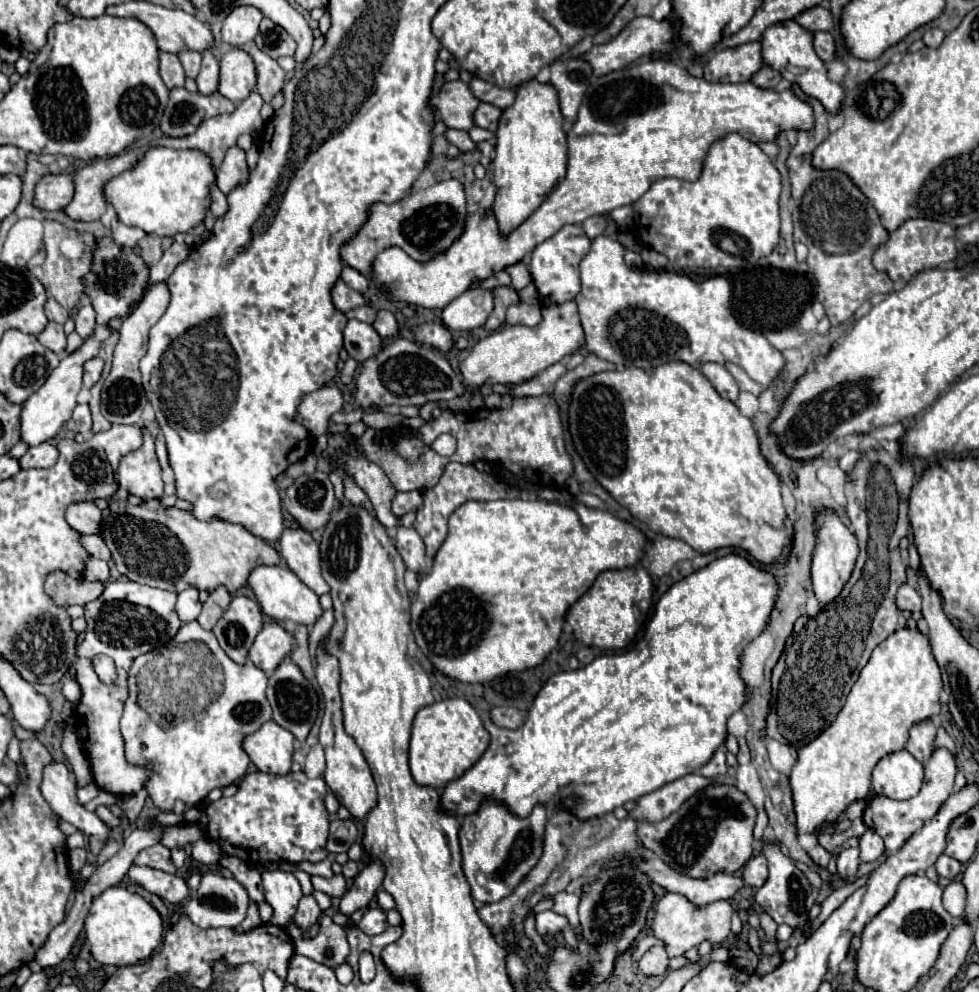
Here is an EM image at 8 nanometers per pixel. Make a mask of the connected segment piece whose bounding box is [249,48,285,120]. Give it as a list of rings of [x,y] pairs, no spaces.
[[[251,48],[249,54],[253,56],[255,66],[257,66],[257,92],[261,94],[261,98],[265,102],[265,106],[261,110],[261,116],[265,120],[269,120],[273,116],[273,108],[269,106],[269,102],[277,92],[281,92],[281,88],[285,84],[285,72],[277,64],[277,60],[267,56],[259,48]]]

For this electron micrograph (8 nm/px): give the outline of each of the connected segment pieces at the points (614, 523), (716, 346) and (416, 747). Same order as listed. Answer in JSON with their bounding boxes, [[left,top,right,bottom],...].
[[411,498,649,684],[575,236,785,396],[409,698,489,788]]

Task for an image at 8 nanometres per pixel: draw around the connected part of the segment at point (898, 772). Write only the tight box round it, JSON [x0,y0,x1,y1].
[873,750,923,800]

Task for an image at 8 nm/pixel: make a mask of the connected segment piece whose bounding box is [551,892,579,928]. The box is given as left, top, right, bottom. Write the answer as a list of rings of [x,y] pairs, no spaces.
[[[559,892],[559,894],[553,896],[553,904],[555,904],[555,906],[551,908],[553,912],[563,914],[573,928],[579,928],[579,916],[577,916],[579,898],[565,898],[565,892]]]

